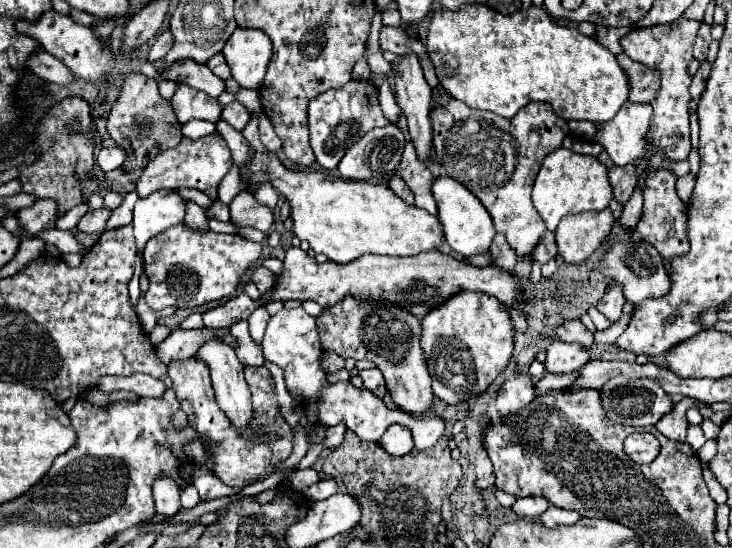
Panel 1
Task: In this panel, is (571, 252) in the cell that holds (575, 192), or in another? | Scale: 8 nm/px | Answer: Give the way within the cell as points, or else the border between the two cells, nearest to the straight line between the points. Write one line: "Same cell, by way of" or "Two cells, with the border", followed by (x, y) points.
Two cells, with the border (555, 232), (556, 228), (559, 227), (559, 223), (566, 216), (581, 214), (582, 212), (600, 211), (608, 207)

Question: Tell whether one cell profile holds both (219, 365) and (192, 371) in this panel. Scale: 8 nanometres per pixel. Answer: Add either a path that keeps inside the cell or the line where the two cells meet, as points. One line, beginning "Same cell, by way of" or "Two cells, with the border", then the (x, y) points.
Two cells, with the border (194, 357), (209, 368), (218, 406), (226, 413), (230, 422), (241, 431), (245, 431), (248, 427), (253, 414), (251, 391), (245, 380), (243, 365)

